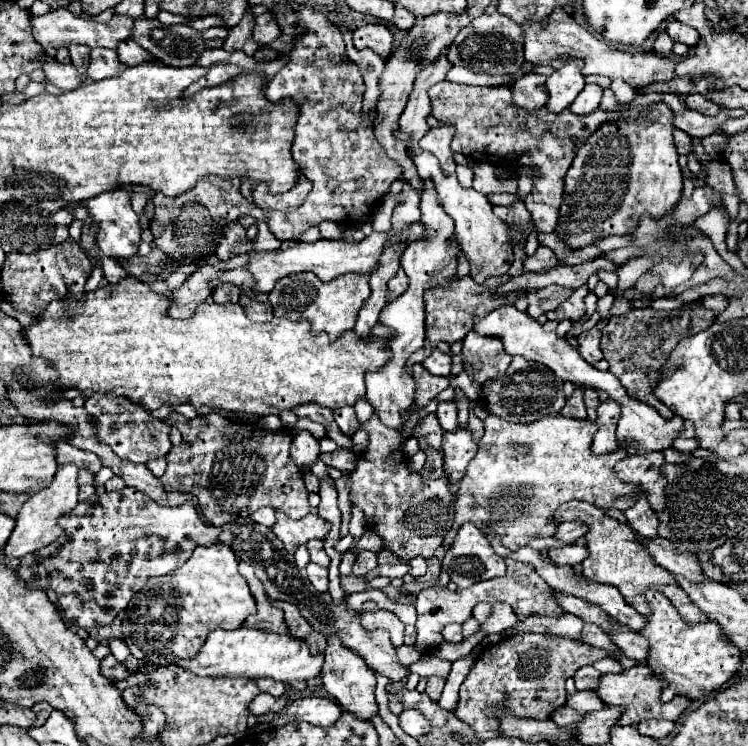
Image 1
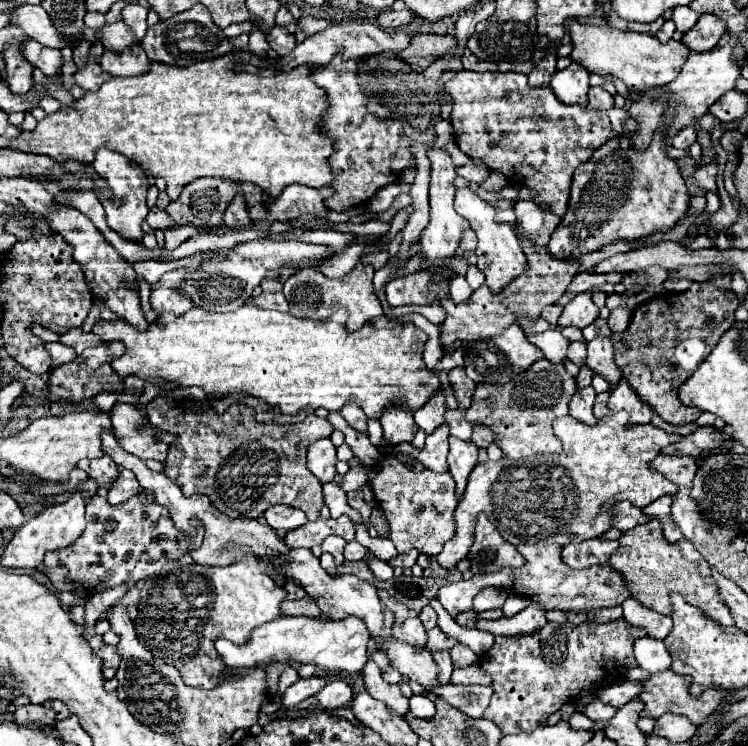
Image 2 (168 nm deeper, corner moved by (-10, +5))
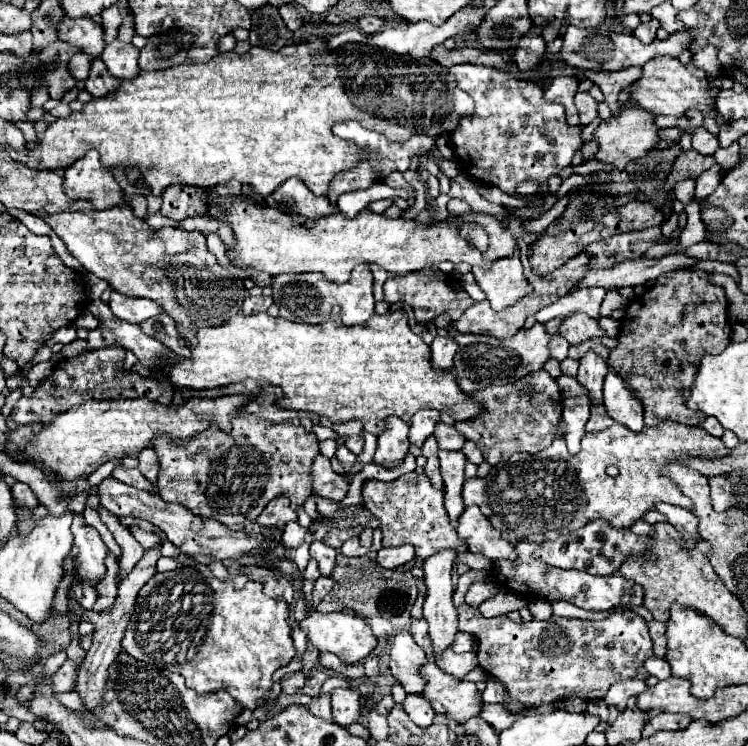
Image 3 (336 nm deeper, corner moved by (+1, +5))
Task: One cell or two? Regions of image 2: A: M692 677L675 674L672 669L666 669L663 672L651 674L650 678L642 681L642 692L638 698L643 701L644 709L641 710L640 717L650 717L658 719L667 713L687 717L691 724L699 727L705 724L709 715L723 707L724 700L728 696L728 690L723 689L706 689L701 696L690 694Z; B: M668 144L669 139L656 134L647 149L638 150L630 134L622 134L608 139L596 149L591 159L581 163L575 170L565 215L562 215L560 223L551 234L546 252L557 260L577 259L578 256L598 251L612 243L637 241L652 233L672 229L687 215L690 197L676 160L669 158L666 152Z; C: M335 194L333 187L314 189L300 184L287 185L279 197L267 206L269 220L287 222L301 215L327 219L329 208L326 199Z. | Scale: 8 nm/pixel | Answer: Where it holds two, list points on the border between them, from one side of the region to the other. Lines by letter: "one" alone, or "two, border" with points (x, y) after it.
A: one
B: one
C: one

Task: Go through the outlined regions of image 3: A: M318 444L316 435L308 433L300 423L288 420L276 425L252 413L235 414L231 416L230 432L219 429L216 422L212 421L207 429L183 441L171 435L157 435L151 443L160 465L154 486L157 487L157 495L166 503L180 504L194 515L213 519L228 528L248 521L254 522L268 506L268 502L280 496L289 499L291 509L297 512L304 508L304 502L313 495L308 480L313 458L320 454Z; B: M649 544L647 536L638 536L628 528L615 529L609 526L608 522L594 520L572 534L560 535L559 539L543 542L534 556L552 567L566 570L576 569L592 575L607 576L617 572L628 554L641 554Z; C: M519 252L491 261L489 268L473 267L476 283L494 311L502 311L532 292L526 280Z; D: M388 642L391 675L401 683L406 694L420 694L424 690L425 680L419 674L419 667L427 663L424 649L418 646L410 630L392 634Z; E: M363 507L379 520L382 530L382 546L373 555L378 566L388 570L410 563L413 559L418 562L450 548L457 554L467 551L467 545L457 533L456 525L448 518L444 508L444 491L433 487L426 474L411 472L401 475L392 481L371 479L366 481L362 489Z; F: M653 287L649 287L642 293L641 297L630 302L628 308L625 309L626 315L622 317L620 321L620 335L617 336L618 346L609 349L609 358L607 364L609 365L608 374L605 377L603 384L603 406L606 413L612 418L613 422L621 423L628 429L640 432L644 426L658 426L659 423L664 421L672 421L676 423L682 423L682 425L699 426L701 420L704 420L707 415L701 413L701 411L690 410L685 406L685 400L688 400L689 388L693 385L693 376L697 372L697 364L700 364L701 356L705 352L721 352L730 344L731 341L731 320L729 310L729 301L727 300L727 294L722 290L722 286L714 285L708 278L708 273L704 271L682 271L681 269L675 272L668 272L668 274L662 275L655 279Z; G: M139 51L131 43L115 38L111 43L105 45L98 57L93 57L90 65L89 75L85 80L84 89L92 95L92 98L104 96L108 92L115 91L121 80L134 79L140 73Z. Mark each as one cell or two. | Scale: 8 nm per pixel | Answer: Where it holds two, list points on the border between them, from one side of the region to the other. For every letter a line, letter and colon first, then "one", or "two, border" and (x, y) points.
A: one
B: one
C: one
D: one
E: two, border (384, 548), (408, 543), (413, 548), (415, 557)
F: two, border (609, 370), (613, 370), (631, 388), (631, 391), (641, 403), (643, 423), (645, 425)
G: two, border (100, 56), (107, 71), (120, 80)

